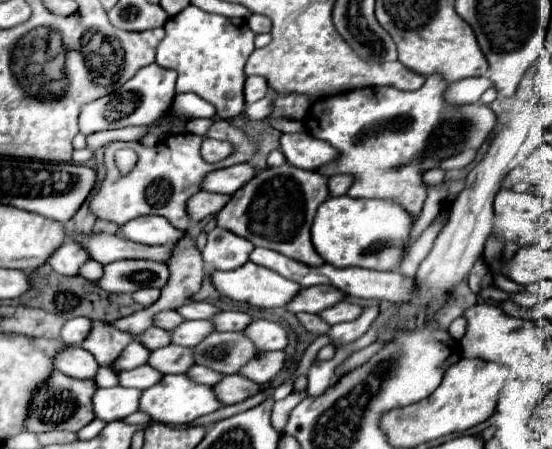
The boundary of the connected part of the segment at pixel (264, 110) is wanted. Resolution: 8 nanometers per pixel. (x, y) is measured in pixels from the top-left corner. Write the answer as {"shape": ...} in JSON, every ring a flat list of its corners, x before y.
{"shape":[[271,97,255,101,255,103,247,105,247,109,245,109,247,119,265,119,269,113,271,113]]}

